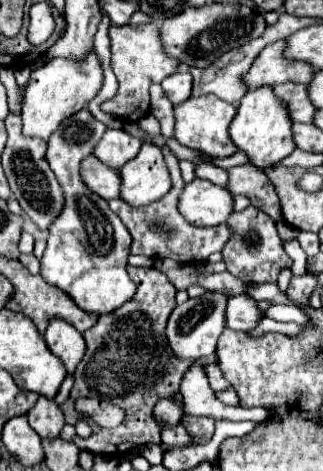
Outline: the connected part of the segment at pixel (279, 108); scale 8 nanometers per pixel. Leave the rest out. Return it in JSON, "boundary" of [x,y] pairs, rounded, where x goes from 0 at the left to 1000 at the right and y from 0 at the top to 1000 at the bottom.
{"boundary":[[[827,183],[783,187],[746,208],[734,242],[709,268],[709,289],[721,306],[746,323],[759,323],[771,344],[802,361],[827,361],[851,352],[864,340],[889,335],[913,318],[913,306],[901,293],[901,251],[889,242],[889,229],[845,200],[845,187],[827,187]]]}

